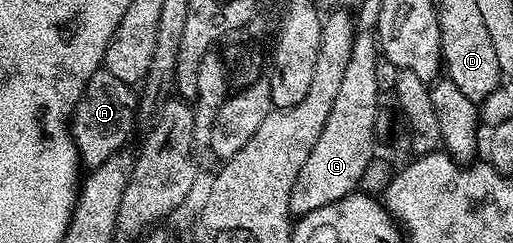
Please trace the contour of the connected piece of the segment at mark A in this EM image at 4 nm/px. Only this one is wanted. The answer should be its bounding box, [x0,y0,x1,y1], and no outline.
[71,69,138,169]

